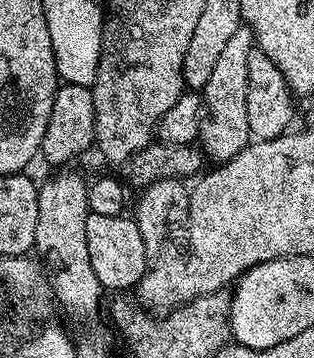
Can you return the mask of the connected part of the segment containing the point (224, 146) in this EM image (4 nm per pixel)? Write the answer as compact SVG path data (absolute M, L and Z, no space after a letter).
M245 26L232 34L231 40L224 45L216 66L209 76L204 89L204 108L208 115L198 129L200 148L214 162L234 160L240 150L251 143L252 137L248 126L248 54L256 47L254 32Z

